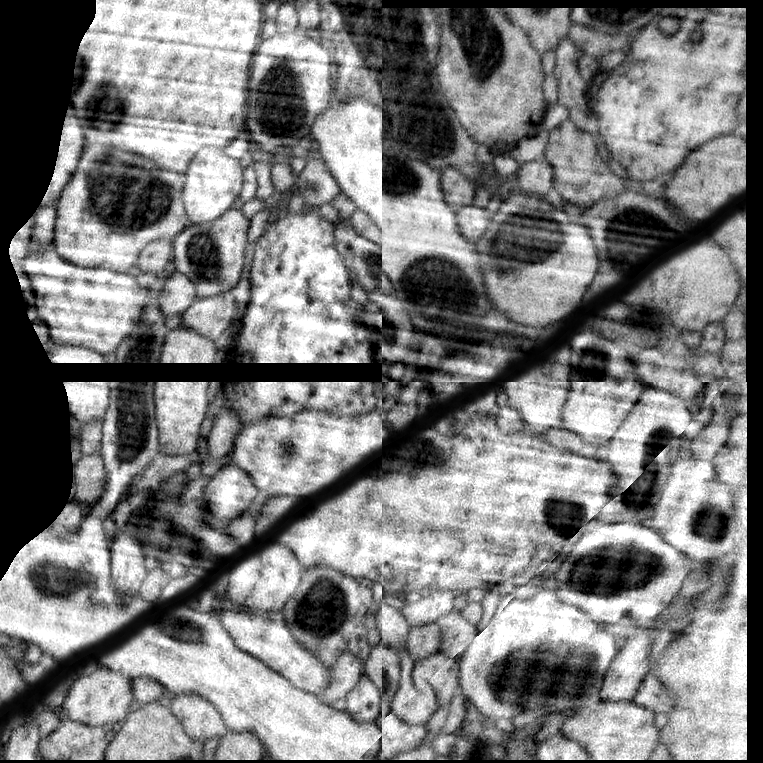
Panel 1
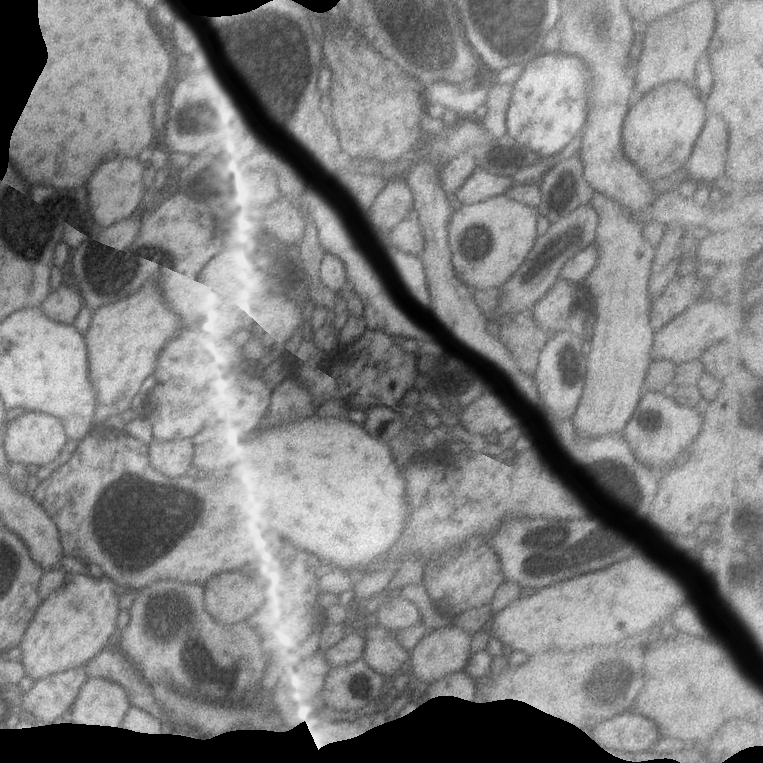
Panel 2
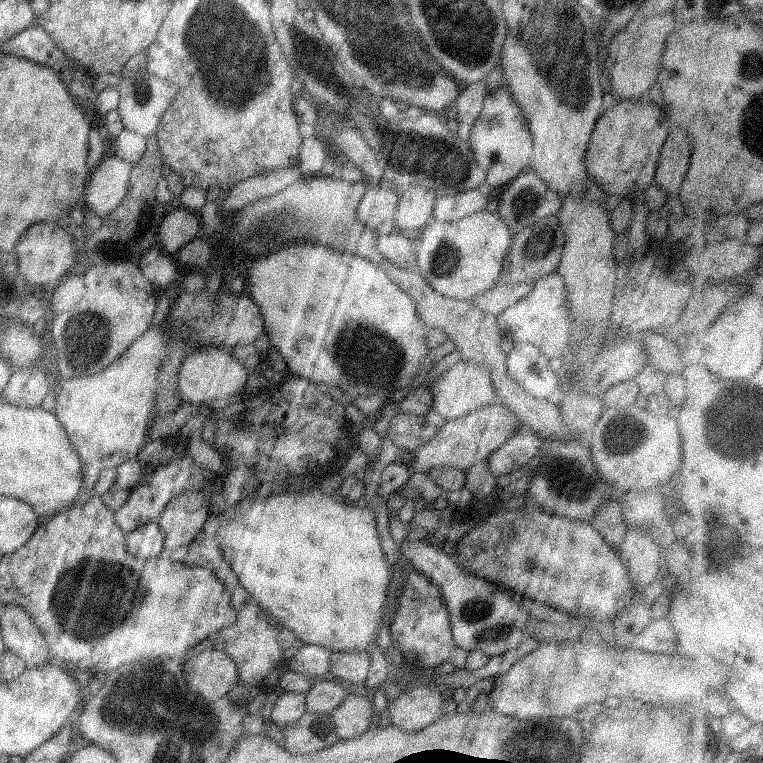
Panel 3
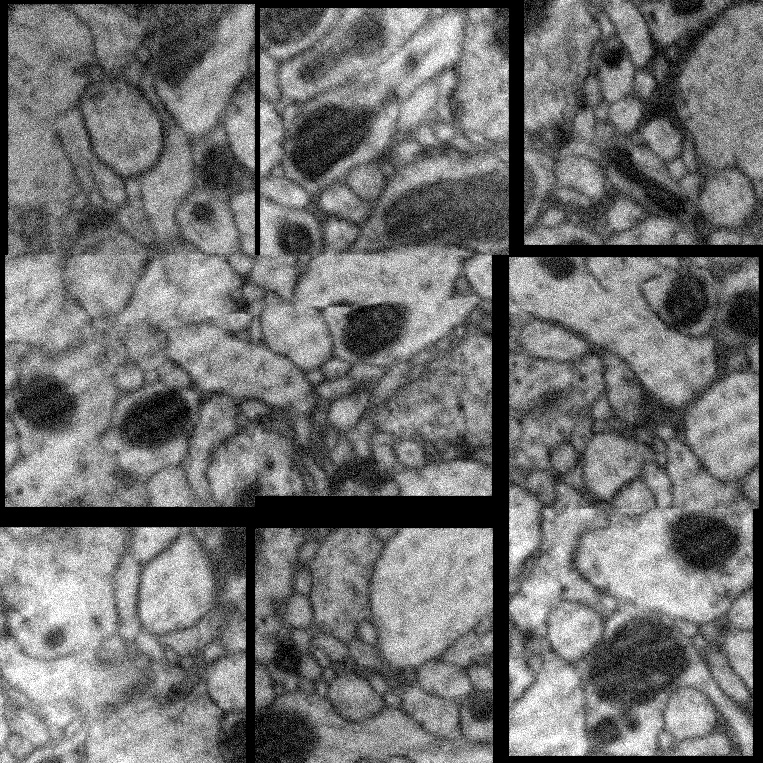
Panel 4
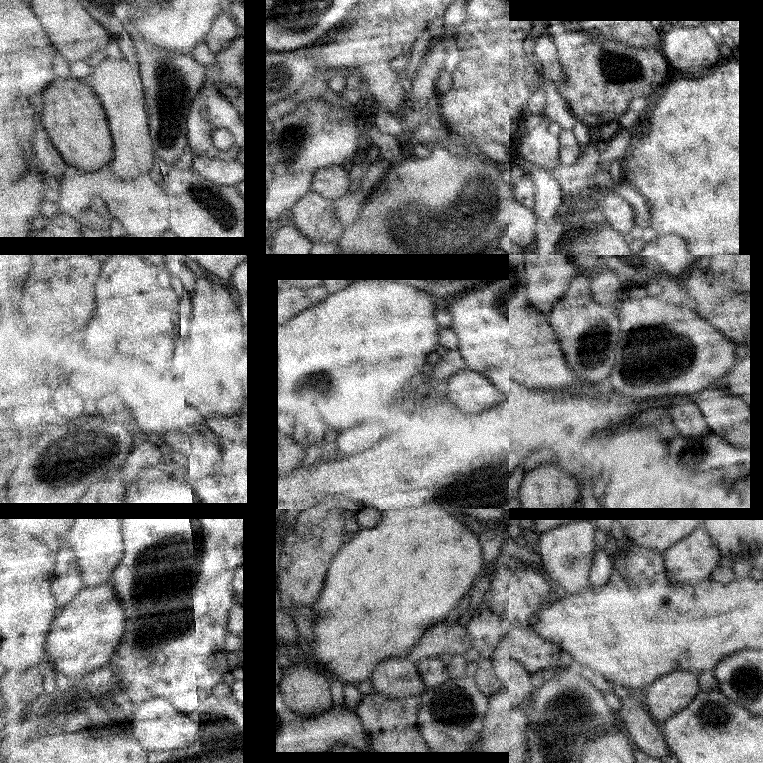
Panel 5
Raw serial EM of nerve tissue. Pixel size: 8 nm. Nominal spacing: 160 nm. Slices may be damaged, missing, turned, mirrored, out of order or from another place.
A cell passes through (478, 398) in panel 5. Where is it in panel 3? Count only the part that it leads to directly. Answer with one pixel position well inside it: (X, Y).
(206, 375)

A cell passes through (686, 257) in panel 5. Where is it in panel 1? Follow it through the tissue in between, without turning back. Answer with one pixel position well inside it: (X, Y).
(211, 181)

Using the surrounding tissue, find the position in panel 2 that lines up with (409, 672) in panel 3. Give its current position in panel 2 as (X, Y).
(449, 613)

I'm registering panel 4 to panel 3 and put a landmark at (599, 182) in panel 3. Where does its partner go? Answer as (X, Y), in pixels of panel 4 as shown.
(152, 169)

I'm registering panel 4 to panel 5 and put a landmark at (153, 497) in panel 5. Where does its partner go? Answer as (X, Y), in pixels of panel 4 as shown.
(224, 458)

